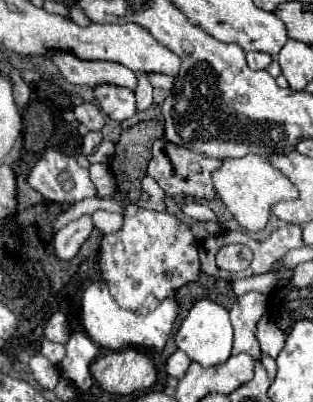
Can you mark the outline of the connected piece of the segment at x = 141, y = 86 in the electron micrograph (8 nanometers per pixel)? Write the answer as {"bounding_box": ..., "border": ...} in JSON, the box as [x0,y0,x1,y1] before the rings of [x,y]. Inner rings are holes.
{"bounding_box":[134,73,152,111],"border":[[[144,73],[138,75],[138,87],[136,87],[134,93],[136,93],[136,107],[138,107],[138,111],[146,111],[152,105],[152,85],[148,83]]]}

